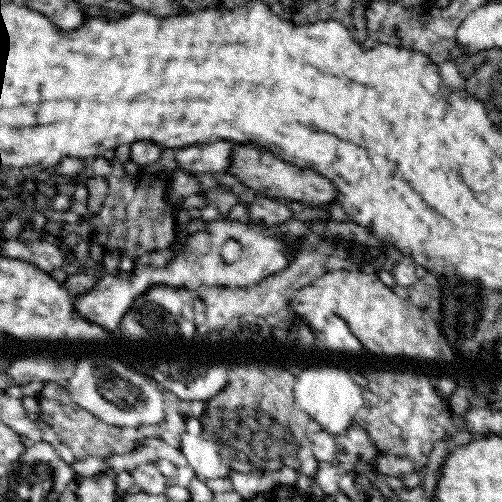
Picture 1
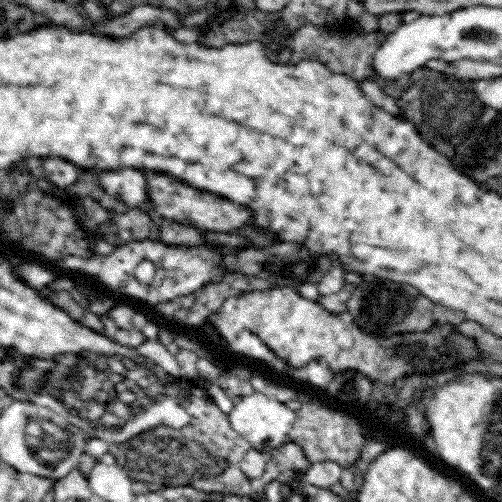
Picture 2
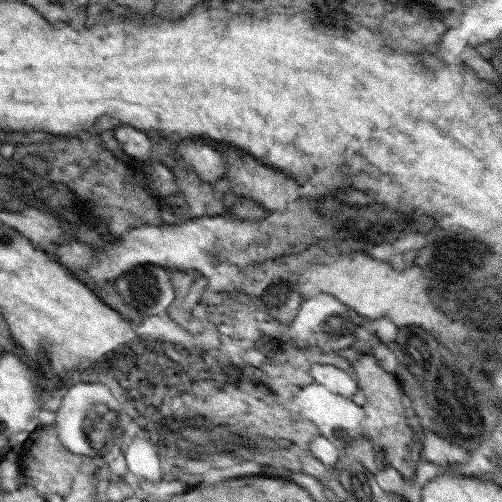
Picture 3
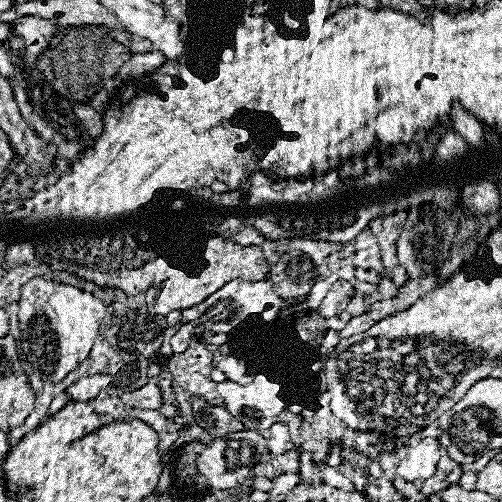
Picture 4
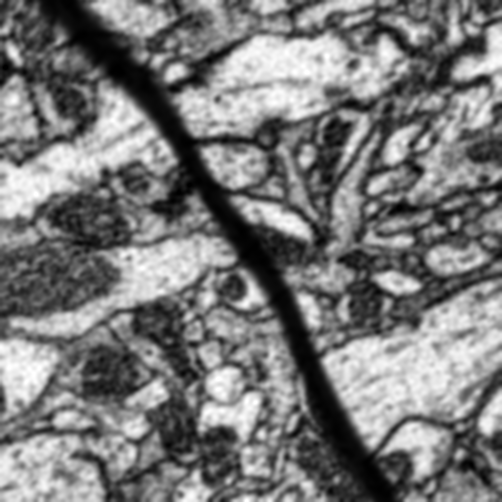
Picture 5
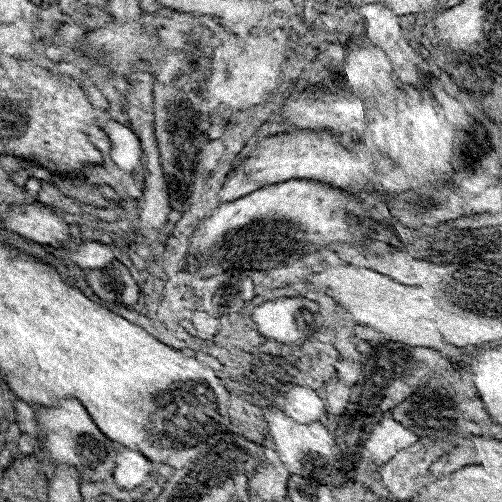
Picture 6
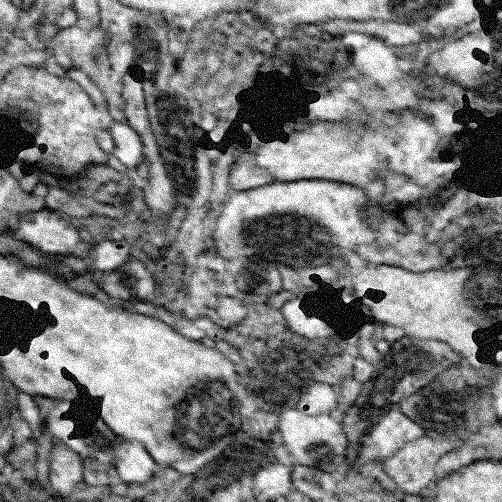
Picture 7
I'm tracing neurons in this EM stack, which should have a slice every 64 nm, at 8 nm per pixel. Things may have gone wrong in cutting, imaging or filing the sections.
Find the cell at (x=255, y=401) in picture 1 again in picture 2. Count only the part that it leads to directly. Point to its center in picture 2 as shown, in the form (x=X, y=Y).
(x=207, y=453)

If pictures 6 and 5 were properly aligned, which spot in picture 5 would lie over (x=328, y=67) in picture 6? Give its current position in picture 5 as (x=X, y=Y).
(x=188, y=78)

